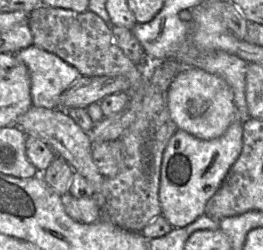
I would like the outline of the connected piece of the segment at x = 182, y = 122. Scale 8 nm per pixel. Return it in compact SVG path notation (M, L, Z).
M198 67L181 69L167 90L167 103L178 130L184 130L204 140L221 136L238 118L230 85L223 78Z

